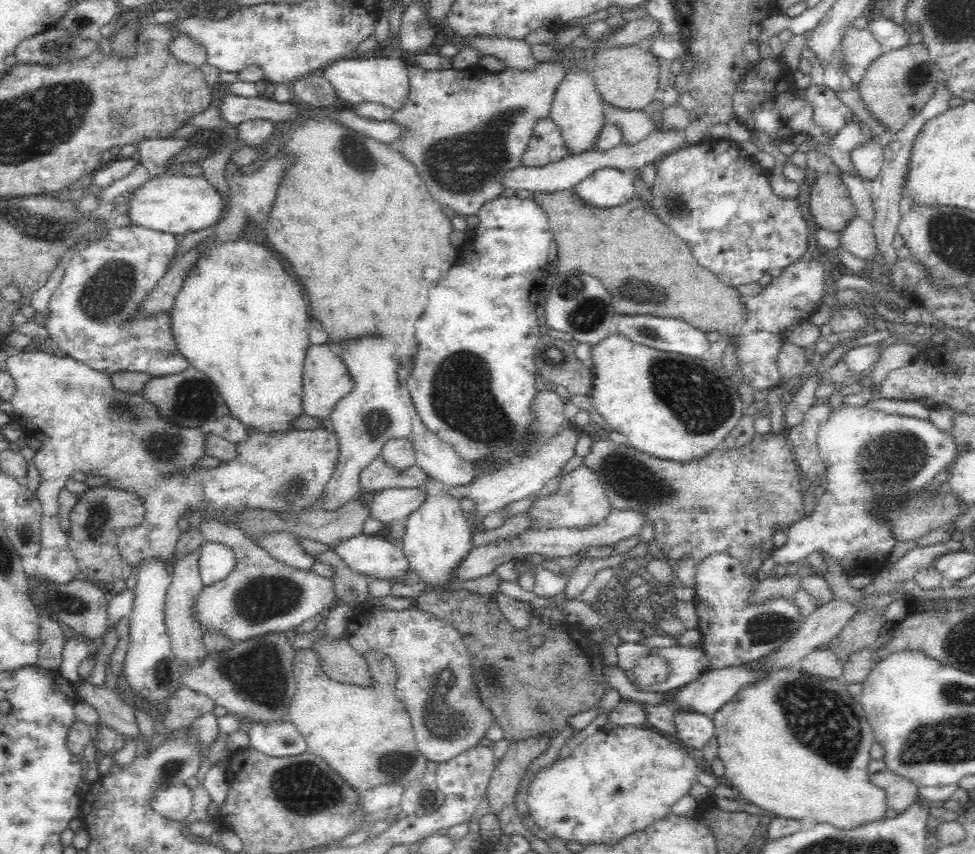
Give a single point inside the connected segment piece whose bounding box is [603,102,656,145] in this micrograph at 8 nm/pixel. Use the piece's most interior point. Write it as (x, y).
(635, 125)

